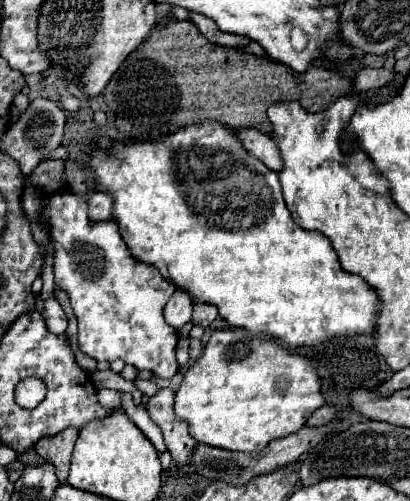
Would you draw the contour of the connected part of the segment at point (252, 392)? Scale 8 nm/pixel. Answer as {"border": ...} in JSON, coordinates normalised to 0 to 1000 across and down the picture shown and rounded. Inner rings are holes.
{"border":[[[590,655],[561,659],[556,675],[556,683],[512,675],[498,707],[468,731],[459,731],[449,758],[429,778],[429,834],[459,842],[459,862],[463,870],[473,870],[478,882],[580,902],[639,898],[659,878],[727,862],[751,830],[790,806],[780,758],[766,731],[741,711],[702,703],[668,679],[620,671]]]}

